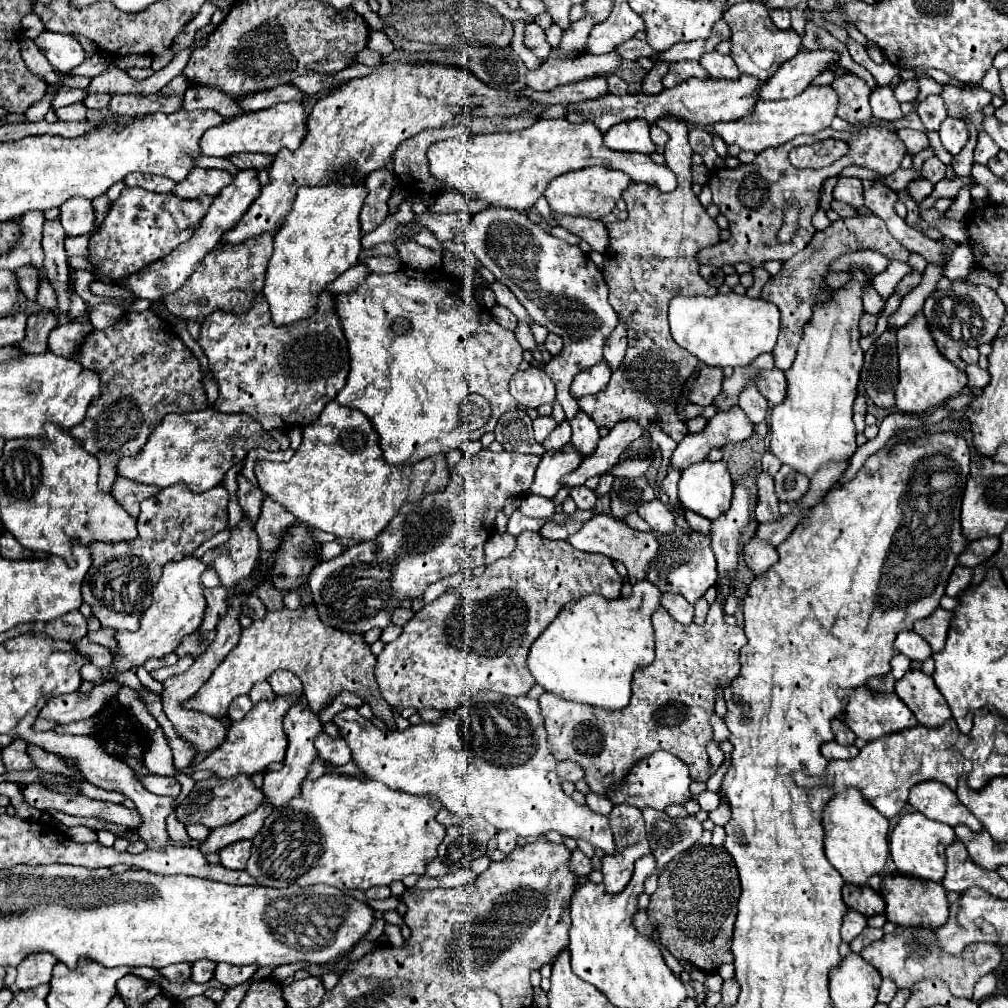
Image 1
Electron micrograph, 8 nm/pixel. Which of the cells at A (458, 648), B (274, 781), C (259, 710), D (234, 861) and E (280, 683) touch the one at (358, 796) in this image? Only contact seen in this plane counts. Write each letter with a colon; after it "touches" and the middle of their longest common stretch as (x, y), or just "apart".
A: apart
B: touches (292, 798)
C: apart
D: touches (249, 855)
E: apart

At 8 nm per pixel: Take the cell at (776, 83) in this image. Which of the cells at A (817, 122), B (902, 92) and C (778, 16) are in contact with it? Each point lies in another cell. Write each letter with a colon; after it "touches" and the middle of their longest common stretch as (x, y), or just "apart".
A: touches (785, 98)
B: apart
C: apart

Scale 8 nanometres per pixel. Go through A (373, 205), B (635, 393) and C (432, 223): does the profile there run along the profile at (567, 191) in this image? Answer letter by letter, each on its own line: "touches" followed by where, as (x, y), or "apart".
A: apart
B: touches (625, 189)
C: apart

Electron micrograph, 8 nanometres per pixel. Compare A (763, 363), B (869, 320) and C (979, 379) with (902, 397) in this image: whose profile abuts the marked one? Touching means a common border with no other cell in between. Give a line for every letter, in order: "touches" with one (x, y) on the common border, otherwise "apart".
A: apart
B: apart
C: touches (966, 377)

